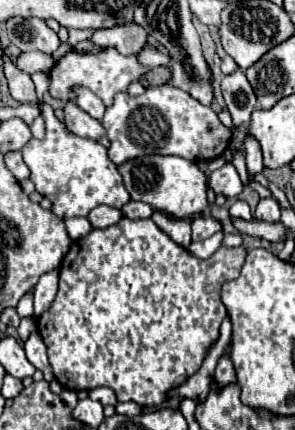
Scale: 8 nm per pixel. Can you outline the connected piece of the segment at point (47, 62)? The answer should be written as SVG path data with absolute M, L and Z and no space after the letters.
M29 51L27 55L21 53L21 57L17 59L17 67L29 75L43 71L47 67L53 67L53 61L49 55L39 55L39 51Z

